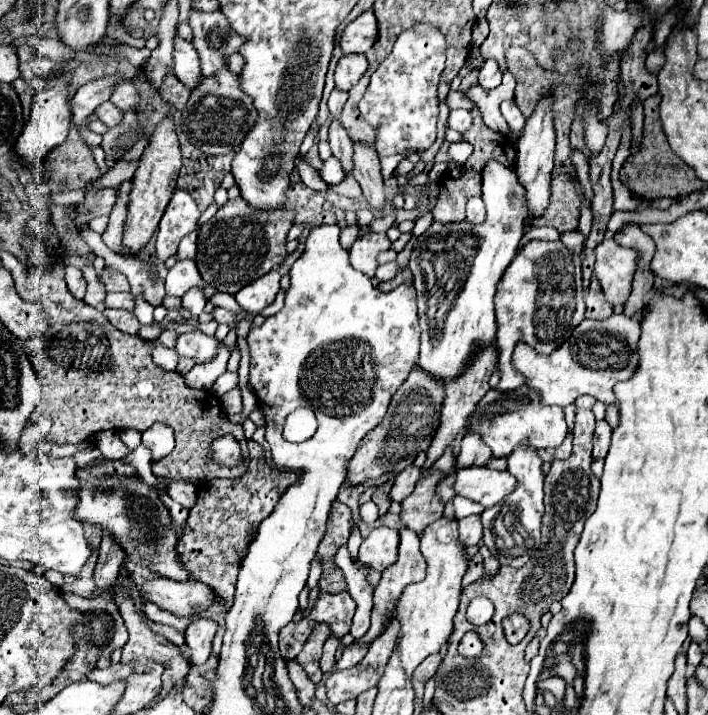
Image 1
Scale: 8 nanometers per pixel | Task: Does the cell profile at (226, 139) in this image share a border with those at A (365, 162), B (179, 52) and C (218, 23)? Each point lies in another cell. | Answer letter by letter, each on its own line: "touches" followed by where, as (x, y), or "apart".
A: apart
B: touches (197, 82)
C: touches (215, 73)

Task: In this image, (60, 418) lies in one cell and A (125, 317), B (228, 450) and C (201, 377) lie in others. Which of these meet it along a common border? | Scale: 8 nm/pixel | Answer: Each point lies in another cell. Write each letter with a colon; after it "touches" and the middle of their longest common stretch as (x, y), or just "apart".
A: touches (117, 327)
B: touches (239, 448)
C: touches (193, 387)

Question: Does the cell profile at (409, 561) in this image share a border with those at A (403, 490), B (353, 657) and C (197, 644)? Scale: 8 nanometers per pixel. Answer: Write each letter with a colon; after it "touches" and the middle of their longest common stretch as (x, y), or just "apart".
A: apart
B: touches (361, 645)
C: apart

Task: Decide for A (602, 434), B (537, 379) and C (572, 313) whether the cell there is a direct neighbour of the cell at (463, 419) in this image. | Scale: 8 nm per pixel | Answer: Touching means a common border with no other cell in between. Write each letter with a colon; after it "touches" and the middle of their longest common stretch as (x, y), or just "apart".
A: apart
B: apart
C: touches (497, 356)

